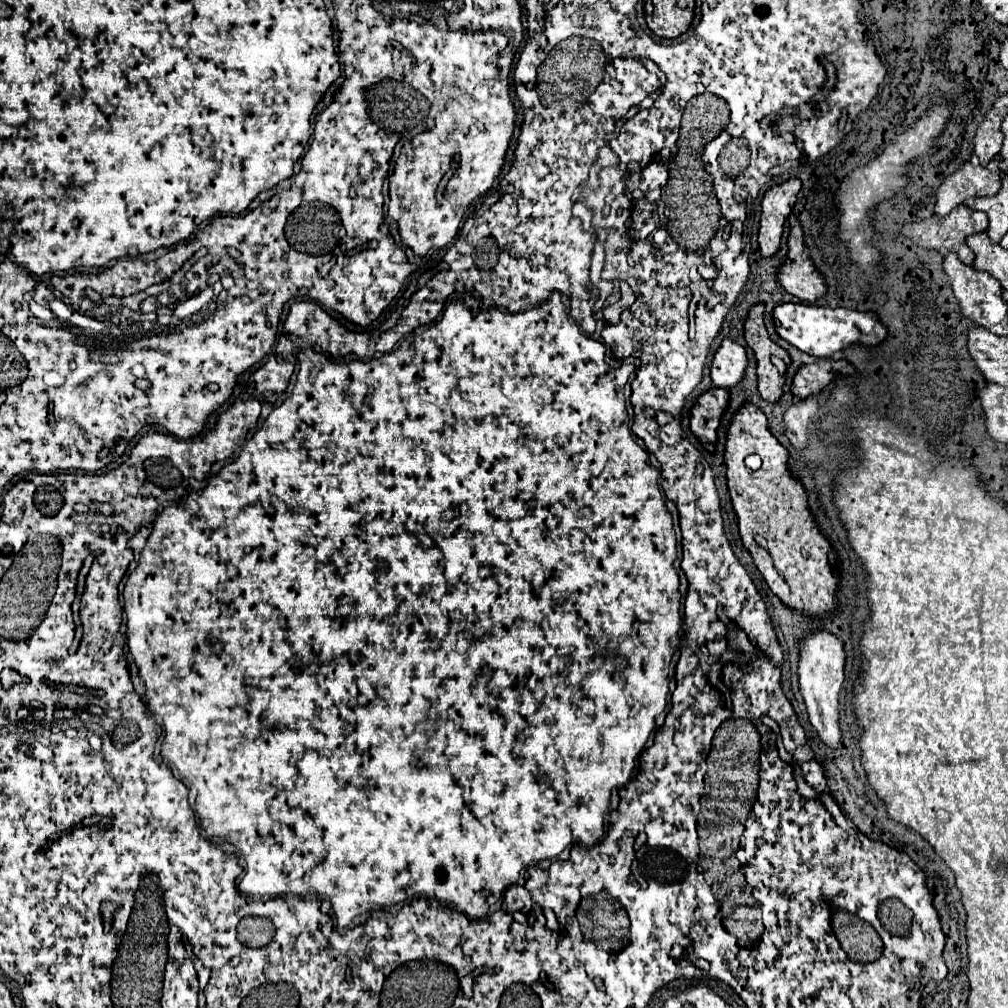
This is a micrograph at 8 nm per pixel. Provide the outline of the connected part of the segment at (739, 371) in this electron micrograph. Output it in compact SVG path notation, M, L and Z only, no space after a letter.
M724 339L710 365L712 383L716 387L730 389L744 379L746 367L748 367L746 349L732 339Z

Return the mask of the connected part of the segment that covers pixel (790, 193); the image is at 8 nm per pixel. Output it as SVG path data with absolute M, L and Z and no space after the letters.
M794 177L766 191L762 201L762 219L760 219L760 235L758 235L760 251L764 257L772 257L780 251L782 229L788 215L792 213L800 187L802 187L800 179Z

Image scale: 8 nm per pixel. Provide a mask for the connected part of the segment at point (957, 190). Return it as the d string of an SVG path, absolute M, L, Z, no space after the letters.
M996 155L986 167L976 161L962 163L952 175L948 175L936 193L934 213L944 217L966 197L976 195L994 195L1000 189L1000 157Z

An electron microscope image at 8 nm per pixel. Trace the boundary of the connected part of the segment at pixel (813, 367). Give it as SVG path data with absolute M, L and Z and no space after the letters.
M816 359L810 365L802 365L794 377L792 393L798 399L806 399L808 395L818 395L826 385L834 379L832 367L826 359Z

